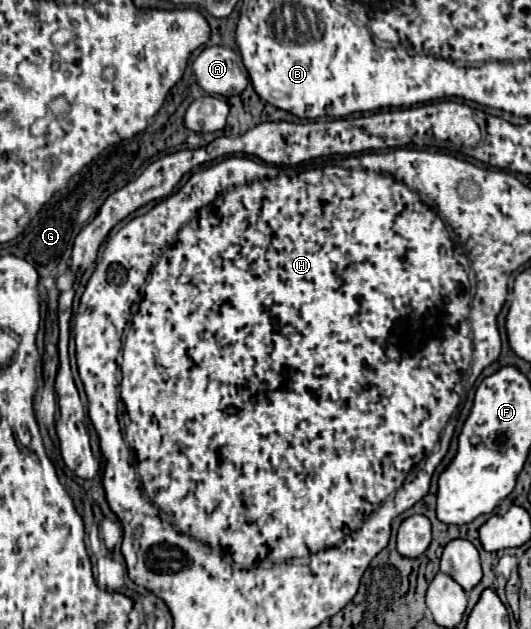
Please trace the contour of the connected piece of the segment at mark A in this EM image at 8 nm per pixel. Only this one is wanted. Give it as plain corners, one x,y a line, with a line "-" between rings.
205,47
193,61
197,83
211,95
237,95
247,87
247,77
239,69
239,57
229,47

